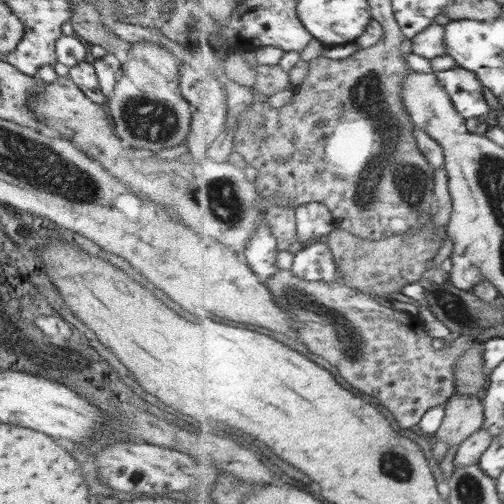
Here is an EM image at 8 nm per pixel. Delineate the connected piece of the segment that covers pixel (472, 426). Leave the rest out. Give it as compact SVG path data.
M456 394L447 405L447 415L437 432L440 442L461 446L473 434L483 429L487 407L482 396Z

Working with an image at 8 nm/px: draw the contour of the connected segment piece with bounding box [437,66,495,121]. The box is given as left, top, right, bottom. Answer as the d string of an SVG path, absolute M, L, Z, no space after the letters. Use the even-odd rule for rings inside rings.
M458 66L437 74L452 95L456 109L467 120L485 118L485 120L495 121L495 113L484 94L485 84L479 79L476 72Z

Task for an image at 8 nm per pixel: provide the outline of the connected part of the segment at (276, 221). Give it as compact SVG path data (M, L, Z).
M272 203L266 211L266 222L272 228L272 234L278 238L278 252L290 250L292 244L300 241L297 208Z

